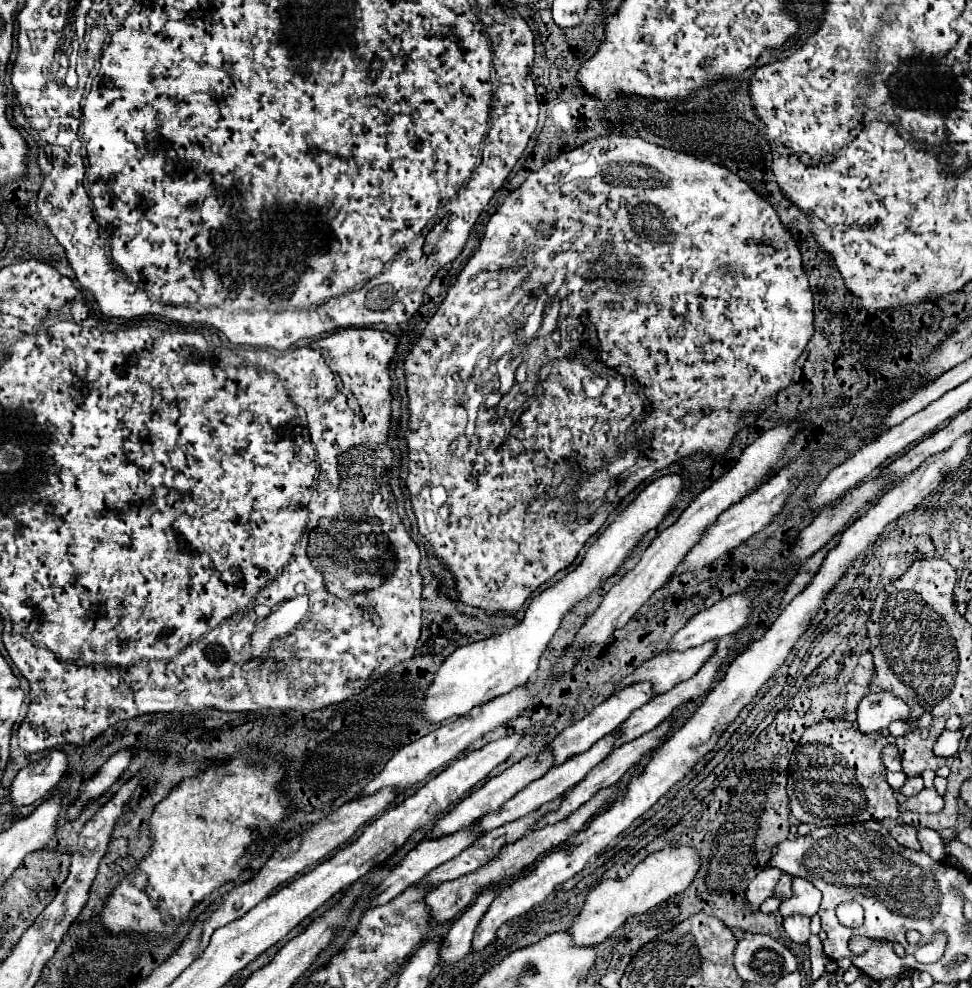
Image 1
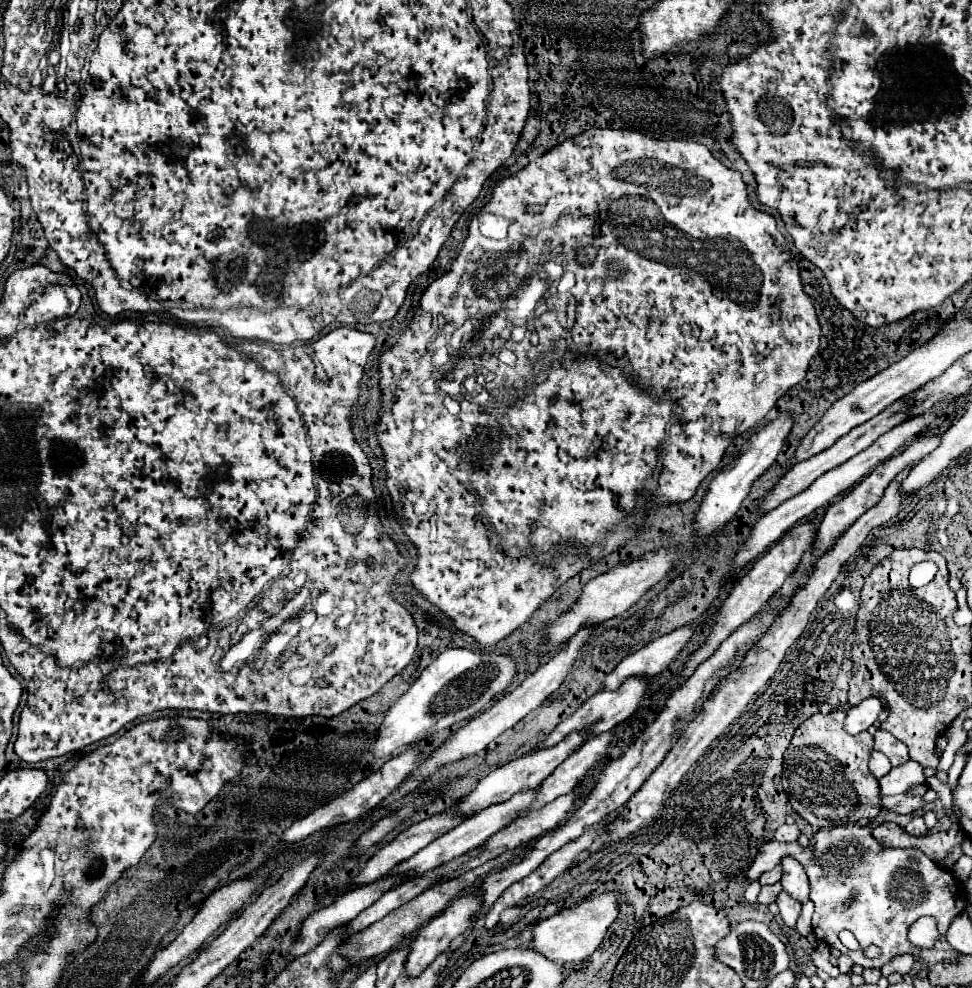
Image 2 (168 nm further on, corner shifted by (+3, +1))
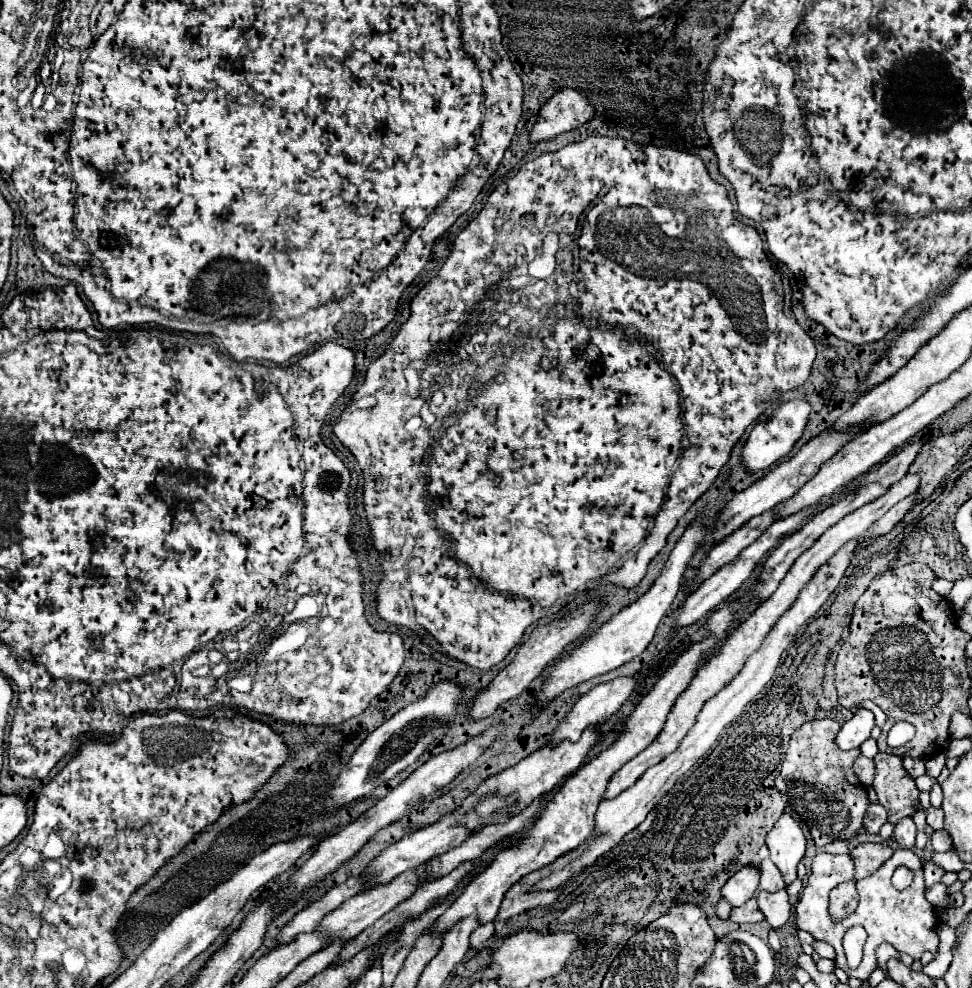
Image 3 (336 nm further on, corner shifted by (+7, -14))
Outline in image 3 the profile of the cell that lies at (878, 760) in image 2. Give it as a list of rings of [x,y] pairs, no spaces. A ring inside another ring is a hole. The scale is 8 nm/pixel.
[[[860,754],[856,760],[854,760],[854,772],[858,776],[858,780],[864,784],[864,786],[872,786],[872,780],[874,780],[874,760],[866,758],[864,754]]]

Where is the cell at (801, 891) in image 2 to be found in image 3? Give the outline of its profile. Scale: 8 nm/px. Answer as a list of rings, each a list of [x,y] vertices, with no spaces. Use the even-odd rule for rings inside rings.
[[[782,814],[774,828],[768,832],[766,846],[770,850],[770,860],[778,866],[786,884],[794,882],[796,866],[806,852],[806,836],[800,824],[790,814]]]

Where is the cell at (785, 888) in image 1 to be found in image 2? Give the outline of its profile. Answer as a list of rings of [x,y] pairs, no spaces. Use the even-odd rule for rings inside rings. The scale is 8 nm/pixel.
[[[774,883],[774,885],[766,885],[766,887],[762,887],[760,897],[758,897],[758,903],[764,903],[764,905],[774,903],[780,891],[782,891],[782,885],[780,885],[780,883]]]

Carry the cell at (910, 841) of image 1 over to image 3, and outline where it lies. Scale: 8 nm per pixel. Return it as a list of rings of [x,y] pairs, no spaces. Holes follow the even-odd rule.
[[[860,844],[850,852],[850,856],[856,868],[854,878],[852,878],[854,882],[876,872],[888,860],[888,856],[892,856],[892,848],[888,844]]]

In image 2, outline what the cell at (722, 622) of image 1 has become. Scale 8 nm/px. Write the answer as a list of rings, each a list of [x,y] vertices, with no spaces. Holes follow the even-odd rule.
[[[690,625],[674,629],[672,633],[666,633],[662,637],[656,637],[640,651],[624,657],[622,663],[606,677],[604,687],[616,689],[626,677],[632,677],[632,675],[654,677],[662,673],[680,655],[680,651],[686,647],[686,643],[692,637],[694,637],[694,627]]]

